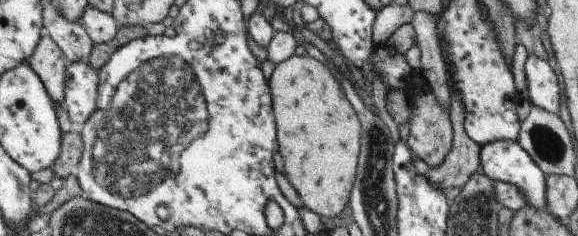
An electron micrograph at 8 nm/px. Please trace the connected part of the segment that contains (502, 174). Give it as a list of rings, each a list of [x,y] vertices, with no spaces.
[[[495,140],[480,146],[479,159],[481,171],[493,181],[505,182],[514,185],[526,199],[528,206],[535,209],[545,209],[545,182],[544,173],[535,165],[535,162],[523,151],[515,140]]]

